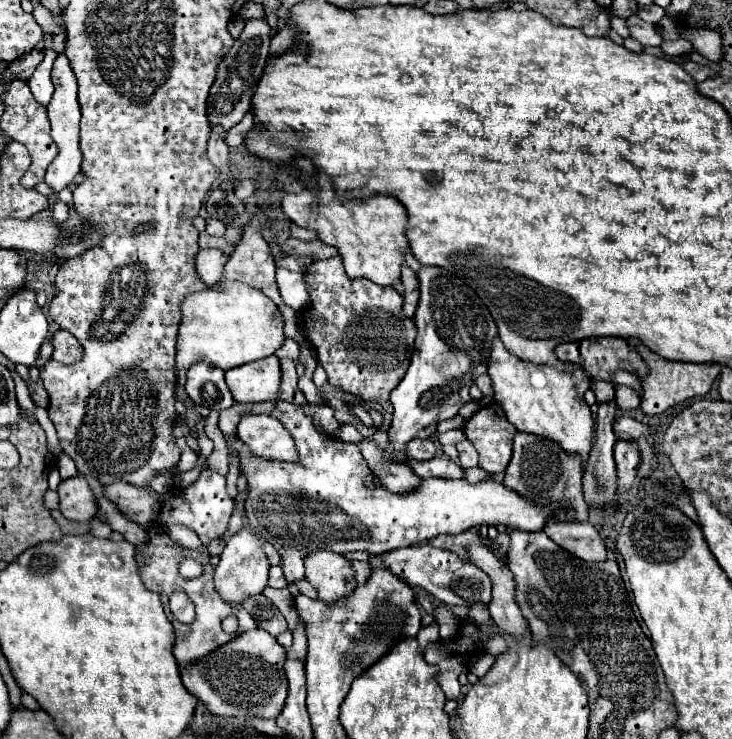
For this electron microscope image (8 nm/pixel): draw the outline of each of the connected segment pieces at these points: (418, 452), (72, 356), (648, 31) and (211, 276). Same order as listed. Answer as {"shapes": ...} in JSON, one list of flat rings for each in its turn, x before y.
{"shapes":[[[416,438,416,440,410,440,410,442,406,444,406,454,408,454,408,458,418,460,418,462,430,460,430,458,434,458,434,454,436,454,436,446,434,446,434,442,432,442,430,438,426,438,426,440]],[[58,330,52,338,54,344,54,354,52,360,62,362,62,364,76,364,82,358,82,346,80,342,66,330]],[[632,14,628,20,628,30,630,30,630,36,634,40,638,40,642,46,660,46,662,44,662,36,656,28,656,24,650,24,650,22,644,22,642,18,638,18,638,14]],[[214,248,198,250,196,260,194,260,194,268,196,268,198,278,208,286,216,284,222,278,222,268,224,268,226,260,228,258,220,250,214,250]]]}

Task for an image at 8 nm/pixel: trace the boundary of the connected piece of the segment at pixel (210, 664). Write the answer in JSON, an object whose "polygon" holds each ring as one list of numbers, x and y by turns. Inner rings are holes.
{"polygon":[[254,628,238,634,218,650,198,658,196,662,180,668,184,688,196,696,208,712,218,716,256,716,276,718,284,706,288,692,288,680,284,680,284,656,286,650,268,632],[260,690,260,702,258,702]]}

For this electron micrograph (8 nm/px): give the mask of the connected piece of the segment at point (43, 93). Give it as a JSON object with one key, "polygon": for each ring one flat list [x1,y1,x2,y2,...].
{"polygon":[[44,34,42,36,42,42,44,42,44,60,42,64,36,68,36,72,26,80,26,84,30,86,34,98,40,102,40,104,48,104,52,94,54,94,54,86,52,86,52,80,50,80,50,70,52,70,52,64,56,60,56,52,52,50,52,36,50,34]]}

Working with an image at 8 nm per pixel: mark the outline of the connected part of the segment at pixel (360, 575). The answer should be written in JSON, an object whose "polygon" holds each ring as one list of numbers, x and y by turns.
{"polygon":[[351,561,353,570,356,570,356,578,358,578,358,584,362,584,370,572,372,572,372,566,370,562,361,562,361,561]]}

